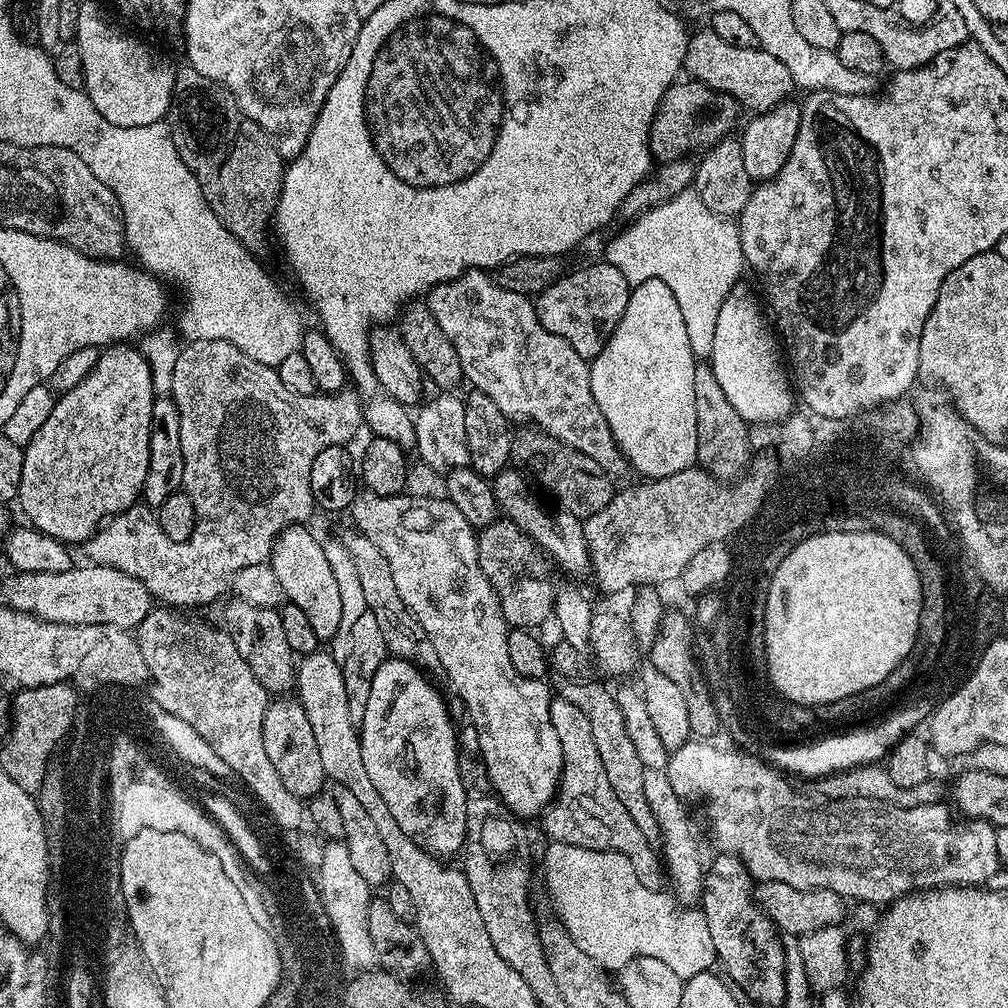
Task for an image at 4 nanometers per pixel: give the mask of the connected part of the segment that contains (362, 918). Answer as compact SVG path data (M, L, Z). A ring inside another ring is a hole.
M332 838L325 843L322 862L314 872L314 881L339 955L344 955L345 962L352 970L375 969L374 941L370 939L370 929L366 926L366 910L372 905L374 888L366 882L366 878L358 875L357 868L351 864L350 850L346 850L343 839Z

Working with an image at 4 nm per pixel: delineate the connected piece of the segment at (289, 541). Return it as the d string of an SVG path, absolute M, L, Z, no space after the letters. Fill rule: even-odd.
M293 526L282 530L274 542L270 563L278 577L278 586L282 586L285 601L291 602L306 614L314 634L322 642L332 640L342 632L342 603L338 591L337 579L326 560L324 545L316 541L308 526Z

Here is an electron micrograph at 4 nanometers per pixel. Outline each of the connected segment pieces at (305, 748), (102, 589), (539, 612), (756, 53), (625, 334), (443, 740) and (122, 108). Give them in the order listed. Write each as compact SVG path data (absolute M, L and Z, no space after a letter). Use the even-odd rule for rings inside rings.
M276 698L269 703L262 718L262 746L266 746L266 754L278 778L282 778L282 786L286 786L290 794L307 802L325 791L326 777L322 770L322 758L318 755L318 741L299 699Z
M89 563L87 567L74 566L62 574L16 572L4 584L3 603L15 612L28 612L55 624L113 624L135 630L154 607L146 586L110 566Z
M497 518L492 524L479 529L476 537L478 546L478 562L482 566L482 572L490 582L490 586L496 591L496 597L500 603L500 609L504 615L504 621L512 628L539 629L539 624L544 624L553 619L554 605L556 603L556 590L552 572L548 569L550 560L542 549L526 535L513 520Z
M710 30L693 31L689 35L683 71L699 84L710 86L722 94L730 94L740 103L741 109L748 111L749 108L749 113L752 114L777 108L794 92L790 70L786 70L786 66L782 66L782 62L778 62L774 54L759 46L730 46L730 42L722 42L722 38L718 38L718 34Z
M650 278L646 282L635 285L629 291L626 310L602 354L598 354L590 361L590 390L594 390L594 402L598 402L598 410L606 418L610 430L616 439L616 445L622 450L622 454L628 459L631 471L641 472L641 477L657 480L670 474L678 474L682 470L693 467L696 464L696 451L698 450L698 426L694 418L694 370L698 363L697 353L692 351L690 346L690 337L686 335L686 322L682 319L682 309L678 307L678 302L674 299L674 294L666 282L658 278Z
M389 658L382 662L382 666L378 666L378 674L374 674L374 686L370 686L370 699L366 702L364 720L358 725L360 749L362 750L362 762L366 766L366 774L370 774L370 782L374 782L374 787L377 788L378 794L382 794L386 806L390 806L390 814L394 814L394 822L398 822L398 826L402 826L402 834L406 834L417 846L431 856L448 858L444 856L452 856L455 852L457 855L463 849L464 839L468 833L466 830L466 794L458 766L460 754L457 729L455 727L452 729L452 720L448 717L448 708L444 705L443 698L436 693L435 686L427 678L429 677L420 668L406 660Z
M80 4L74 42L78 46L78 54L82 54L83 91L106 122L133 128L159 124L167 117L176 81L174 68L150 49L139 48L126 33L119 32L104 17L98 5Z

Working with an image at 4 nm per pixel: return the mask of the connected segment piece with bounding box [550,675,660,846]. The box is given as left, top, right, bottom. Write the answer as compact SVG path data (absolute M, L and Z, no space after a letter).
M558 675L551 677L550 684L558 693L559 699L578 706L578 710L582 710L582 714L590 718L594 730L594 742L598 742L598 755L602 758L602 766L606 766L606 779L610 781L614 794L618 794L618 802L626 806L626 814L634 818L634 826L642 830L646 842L650 842L653 846L659 845L658 818L654 818L650 806L646 806L646 794L642 791L642 765L634 745L630 743L630 734L626 734L626 722L622 719L622 710L618 710L615 695L604 684L599 688L592 688L592 692L580 692L582 683L570 682Z

